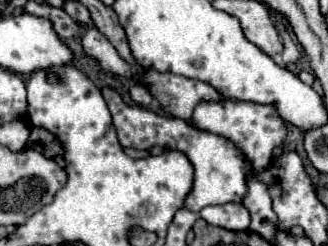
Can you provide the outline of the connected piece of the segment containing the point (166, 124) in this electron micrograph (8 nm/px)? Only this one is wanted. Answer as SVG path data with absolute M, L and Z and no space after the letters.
M103 87L103 99L111 111L113 125L117 127L117 137L121 147L133 149L151 149L153 145L165 147L169 151L181 151L189 157L193 165L193 187L185 197L185 209L201 211L207 205L223 205L223 203L241 203L247 193L247 173L251 165L243 159L241 151L227 139L213 135L209 131L199 131L191 123L171 117L171 115L157 115L137 105L127 105L121 95L111 89Z

